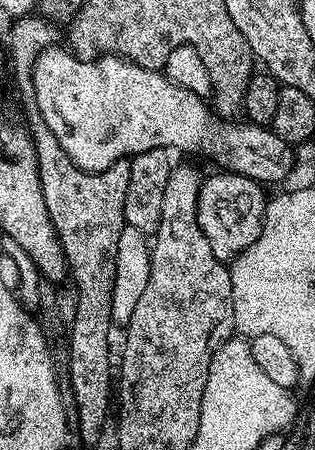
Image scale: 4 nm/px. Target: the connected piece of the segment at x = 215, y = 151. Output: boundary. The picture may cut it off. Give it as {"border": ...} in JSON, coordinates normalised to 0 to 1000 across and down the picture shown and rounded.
{"border":[[[165,104],[117,122],[98,198],[111,207],[108,240],[137,258],[143,273],[156,273],[156,291],[181,300],[181,318],[194,318],[244,371],[286,384],[314,384],[359,362],[419,353],[441,340],[489,331],[571,331],[581,340],[638,340],[651,349],[673,349],[698,378],[762,384],[825,407],[908,404],[917,380],[937,367],[937,344],[927,324],[911,322],[905,309],[892,309],[892,300],[879,300],[857,282],[794,273],[746,278],[759,273],[698,264],[673,236],[644,227],[654,222],[635,209],[549,184],[530,173],[527,160],[463,153],[400,127],[343,122],[311,127],[302,136],[260,136],[222,107],[187,107]]]}

